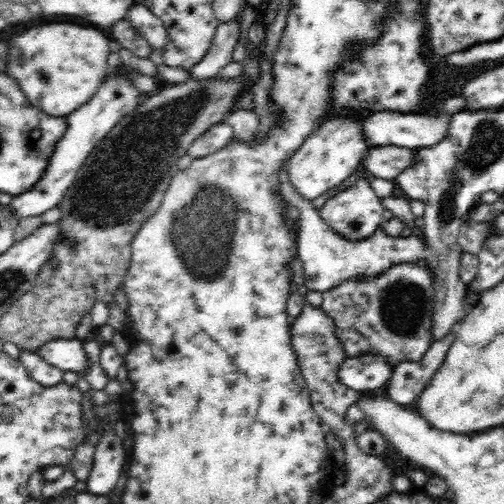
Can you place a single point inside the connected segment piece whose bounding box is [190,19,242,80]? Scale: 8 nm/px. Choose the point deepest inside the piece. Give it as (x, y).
(227, 35)

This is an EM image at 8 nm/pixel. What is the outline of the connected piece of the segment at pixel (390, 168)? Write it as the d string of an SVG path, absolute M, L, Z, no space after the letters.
M386 145L372 146L362 160L361 172L364 175L394 181L402 170L416 164L416 149Z

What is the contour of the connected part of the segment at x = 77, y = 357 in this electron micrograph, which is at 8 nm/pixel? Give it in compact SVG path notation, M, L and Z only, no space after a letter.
M74 338L70 340L58 339L46 342L36 349L48 363L63 372L75 372L80 376L88 374L90 357L84 350L84 341Z

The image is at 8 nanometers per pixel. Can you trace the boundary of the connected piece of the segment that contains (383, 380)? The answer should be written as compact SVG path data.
M366 353L358 357L347 357L338 370L338 377L342 384L362 393L386 387L394 374L394 368L388 357Z

